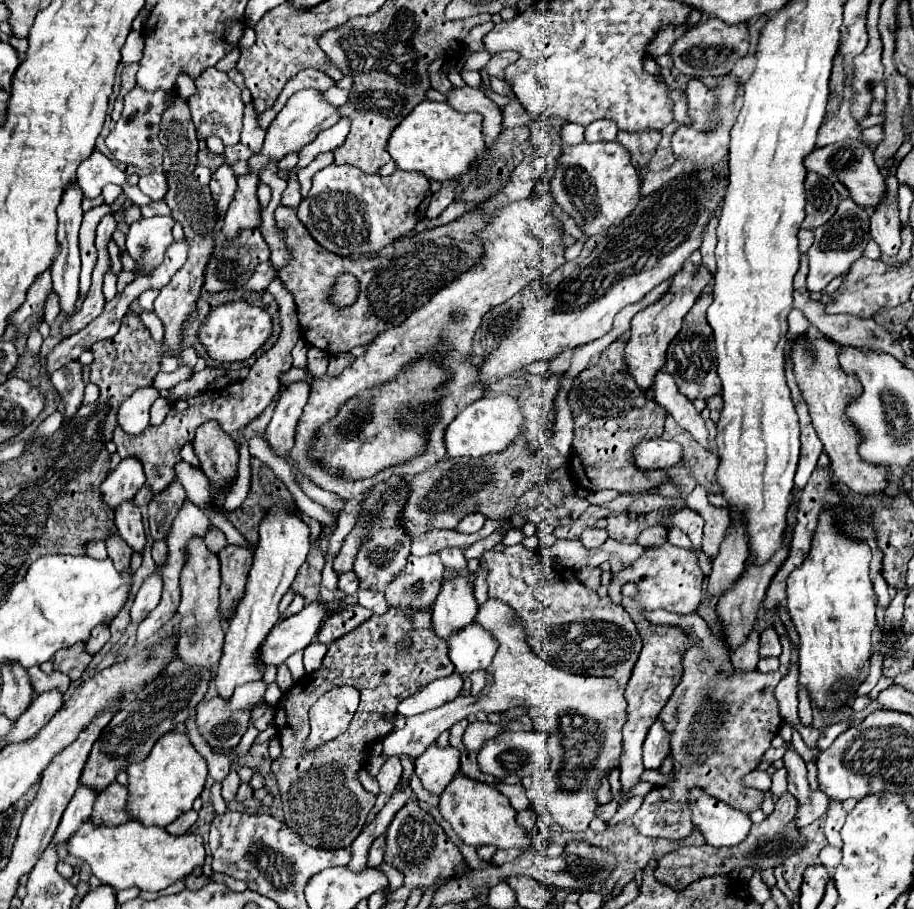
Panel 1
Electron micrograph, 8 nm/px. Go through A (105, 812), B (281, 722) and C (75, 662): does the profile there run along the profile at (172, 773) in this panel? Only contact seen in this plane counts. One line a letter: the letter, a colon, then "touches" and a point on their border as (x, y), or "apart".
A: touches (127, 802)
B: apart
C: apart

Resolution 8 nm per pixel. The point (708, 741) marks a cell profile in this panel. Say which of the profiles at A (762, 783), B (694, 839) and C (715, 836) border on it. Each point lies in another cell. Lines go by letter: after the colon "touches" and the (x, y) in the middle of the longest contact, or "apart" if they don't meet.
A: touches (749, 786)
B: touches (686, 835)
C: touches (713, 797)

